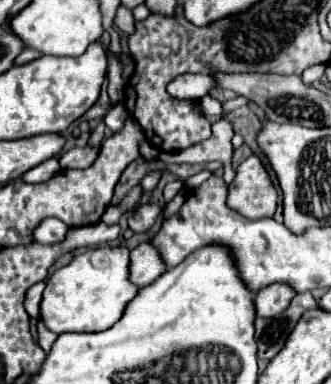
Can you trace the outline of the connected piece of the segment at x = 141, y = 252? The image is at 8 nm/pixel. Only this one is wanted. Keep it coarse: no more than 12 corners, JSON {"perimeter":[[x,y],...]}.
{"perimeter":[[144,242],[130,254],[132,280],[142,288],[164,274],[156,246]]}

